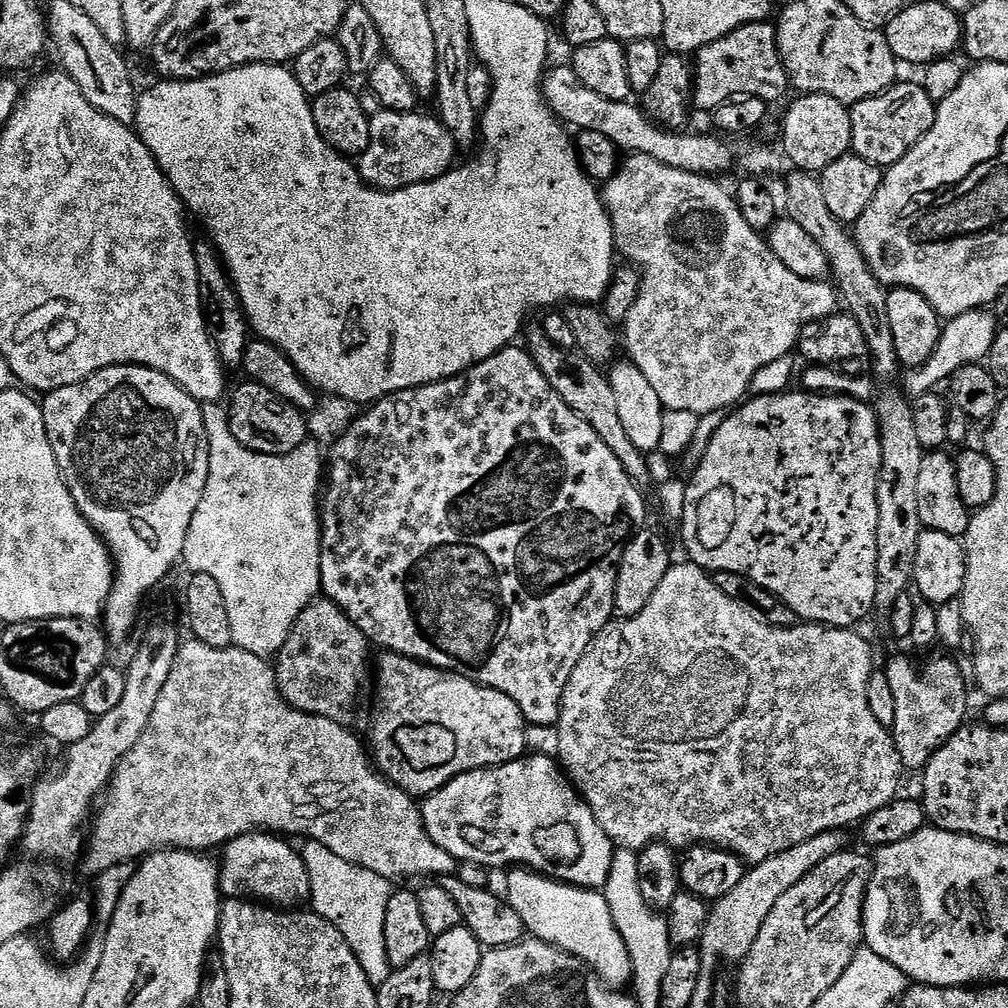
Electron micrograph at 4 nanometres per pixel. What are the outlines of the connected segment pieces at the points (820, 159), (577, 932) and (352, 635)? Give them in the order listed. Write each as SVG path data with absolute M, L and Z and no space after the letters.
M800 94L784 116L784 148L782 152L793 169L819 174L830 162L852 152L852 113L849 105L826 94Z
M519 866L513 867L508 874L508 904L518 910L525 929L535 939L555 944L584 961L613 990L632 984L630 950L626 950L626 942L622 942L622 934L618 934L618 926L614 926L603 891L575 888Z
M317 598L294 622L290 638L282 646L282 650L274 657L276 669L276 689L286 698L286 702L298 710L311 716L330 718L345 726L351 725L356 716L356 707L360 704L360 691L364 688L364 679L369 679L368 648L370 641L364 631L348 615L337 606L333 600Z

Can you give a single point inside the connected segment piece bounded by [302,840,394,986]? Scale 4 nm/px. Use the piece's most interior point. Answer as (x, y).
(353, 899)

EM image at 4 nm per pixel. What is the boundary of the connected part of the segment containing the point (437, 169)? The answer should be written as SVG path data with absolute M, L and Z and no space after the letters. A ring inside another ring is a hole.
M423 111L414 112L379 112L371 117L370 146L366 146L364 153L358 157L360 176L368 185L374 188L382 188L386 192L397 192L400 188L409 188L415 184L428 184L444 176L453 167L452 159L458 155L458 149L454 138L445 130L444 123L435 115L423 116Z

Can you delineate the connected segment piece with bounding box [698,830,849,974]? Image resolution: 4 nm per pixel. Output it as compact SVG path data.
M844 830L823 832L806 842L798 842L798 846L790 846L790 850L782 850L782 854L774 854L751 865L737 888L711 905L705 930L698 943L705 973L711 974L723 960L743 962L750 954L750 946L754 946L754 938L758 938L758 930L762 930L762 922L766 922L778 898L782 898L786 890L798 886L798 882L802 882L814 866L822 866L826 858L845 851L849 847L848 834Z

